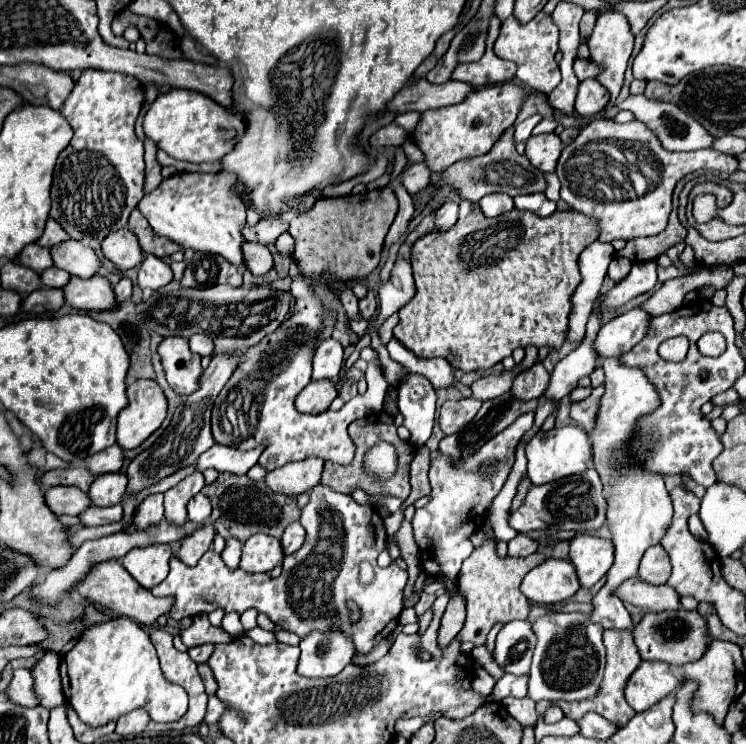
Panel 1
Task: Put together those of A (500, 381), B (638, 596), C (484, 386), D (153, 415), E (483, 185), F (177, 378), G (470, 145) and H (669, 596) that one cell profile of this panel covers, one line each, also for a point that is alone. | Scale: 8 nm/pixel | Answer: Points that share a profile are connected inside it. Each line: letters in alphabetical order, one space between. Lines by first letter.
A C
B H
D
E
F
G

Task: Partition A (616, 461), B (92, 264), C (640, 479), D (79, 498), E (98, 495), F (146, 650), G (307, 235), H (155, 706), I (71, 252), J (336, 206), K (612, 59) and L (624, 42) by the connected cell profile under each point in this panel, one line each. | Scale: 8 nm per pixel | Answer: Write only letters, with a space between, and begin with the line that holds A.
A C
B I
D
E
F H
G J
K L

